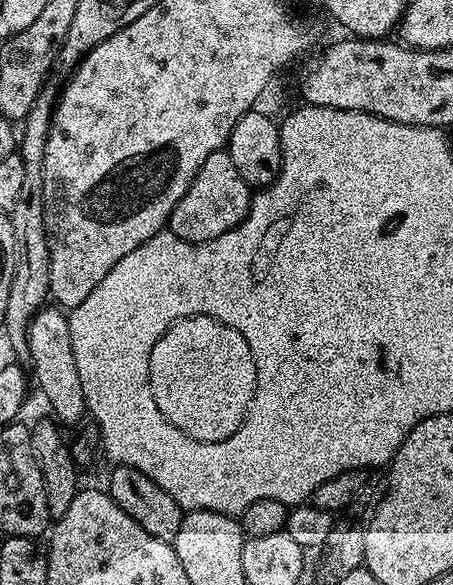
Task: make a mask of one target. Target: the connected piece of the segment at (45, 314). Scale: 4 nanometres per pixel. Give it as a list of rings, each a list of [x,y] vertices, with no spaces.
[[[45,308],[36,313],[28,326],[27,361],[32,362],[30,374],[34,379],[35,389],[37,386],[48,397],[48,406],[53,410],[51,413],[57,423],[80,422],[86,418],[88,405],[86,396],[82,396],[82,379],[78,377],[78,364],[74,364],[74,344],[70,344],[68,314],[63,309]]]

